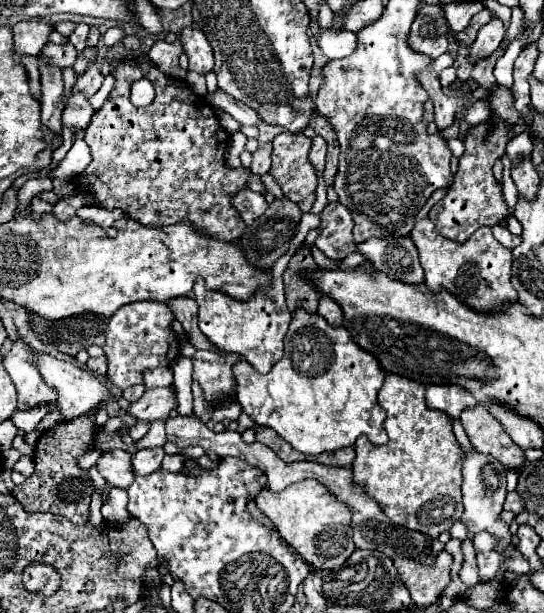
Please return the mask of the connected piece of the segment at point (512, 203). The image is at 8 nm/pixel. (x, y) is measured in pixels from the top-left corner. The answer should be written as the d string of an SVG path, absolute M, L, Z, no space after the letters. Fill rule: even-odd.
M504 155L502 157L502 163L504 163L504 187L502 187L502 195L504 195L504 201L508 207L516 207L516 201L518 201L518 191L516 191L516 185L510 177L510 159Z

